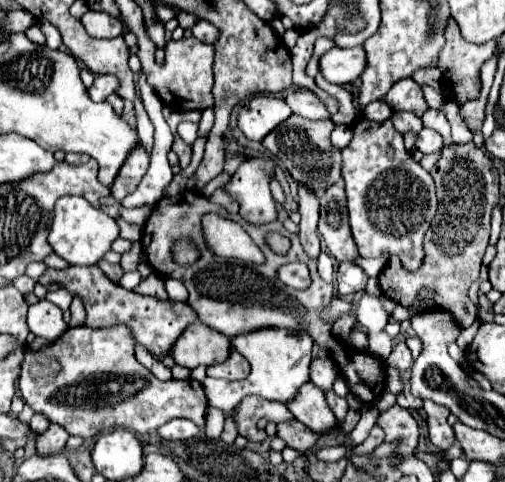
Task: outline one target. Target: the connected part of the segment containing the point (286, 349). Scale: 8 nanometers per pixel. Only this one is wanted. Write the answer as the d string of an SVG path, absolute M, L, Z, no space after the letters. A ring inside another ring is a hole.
M256 329L256 331L232 337L230 343L232 343L234 351L238 351L240 355L244 355L250 361L250 365L252 365L250 375L244 381L225 381L206 377L202 383L208 403L212 407L222 409L224 413L234 411L234 407L248 395L258 395L258 397L264 397L270 401L288 403L294 399L298 387L304 385L306 381L310 381L308 365L312 359L314 339L306 331L294 333L292 329L290 331L288 329Z

